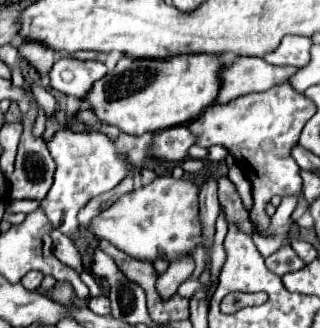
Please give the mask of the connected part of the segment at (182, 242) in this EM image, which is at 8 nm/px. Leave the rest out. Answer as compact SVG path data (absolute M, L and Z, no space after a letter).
M172 174L158 176L148 186L136 188L130 194L120 196L110 208L100 212L92 224L90 232L98 238L112 242L118 250L132 258L156 262L158 258L174 262L192 256L194 248L204 246L204 232L200 222L198 206L200 186L186 178L174 178Z

